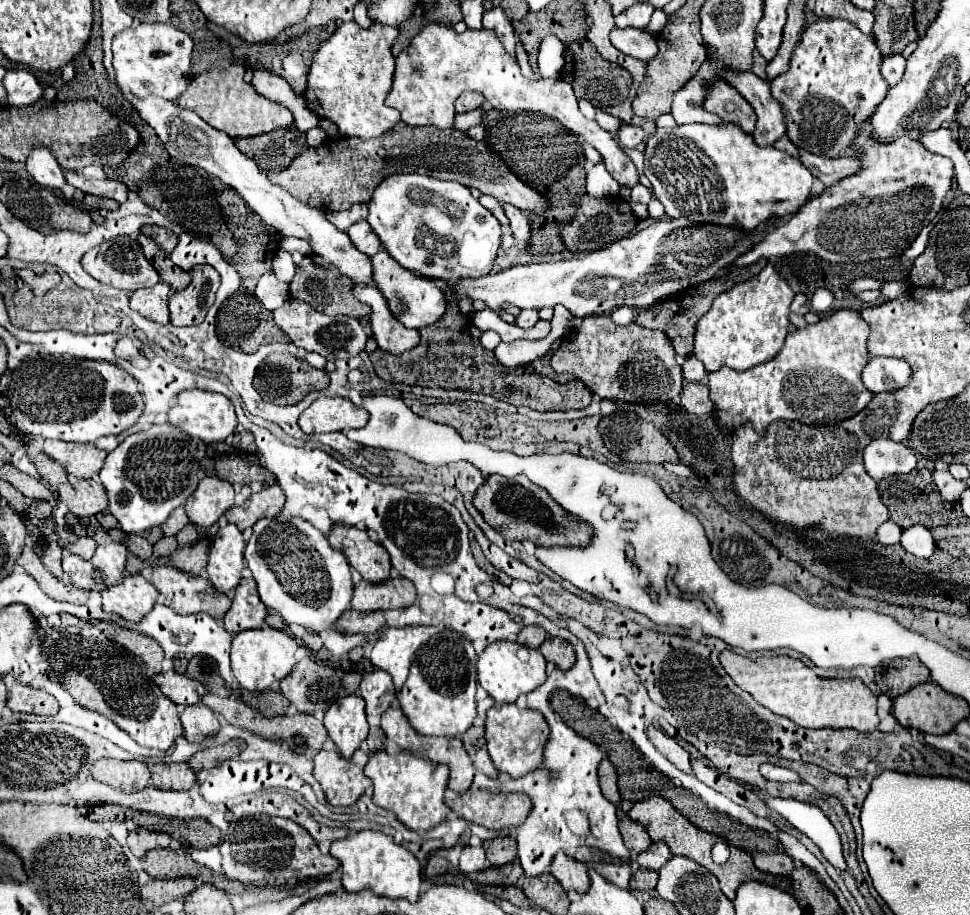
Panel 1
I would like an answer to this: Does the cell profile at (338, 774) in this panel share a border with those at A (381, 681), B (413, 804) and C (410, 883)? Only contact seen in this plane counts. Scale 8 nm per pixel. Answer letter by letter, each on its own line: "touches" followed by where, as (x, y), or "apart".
A: apart
B: touches (365, 773)
C: apart

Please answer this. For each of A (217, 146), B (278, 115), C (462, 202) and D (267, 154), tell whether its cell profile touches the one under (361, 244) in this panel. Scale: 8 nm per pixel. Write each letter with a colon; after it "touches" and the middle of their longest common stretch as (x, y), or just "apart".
A: touches (354, 247)
B: apart
C: touches (374, 232)
D: apart

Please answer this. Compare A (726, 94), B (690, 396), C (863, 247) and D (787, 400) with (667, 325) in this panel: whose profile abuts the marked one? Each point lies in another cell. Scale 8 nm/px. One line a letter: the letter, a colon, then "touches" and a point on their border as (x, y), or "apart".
A: apart
B: apart
C: touches (750, 264)
D: apart

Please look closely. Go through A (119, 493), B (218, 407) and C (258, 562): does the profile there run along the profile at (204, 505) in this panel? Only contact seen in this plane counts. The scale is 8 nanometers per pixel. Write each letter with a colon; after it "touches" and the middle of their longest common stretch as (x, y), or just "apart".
A: touches (193, 491)
B: apart
C: apart

